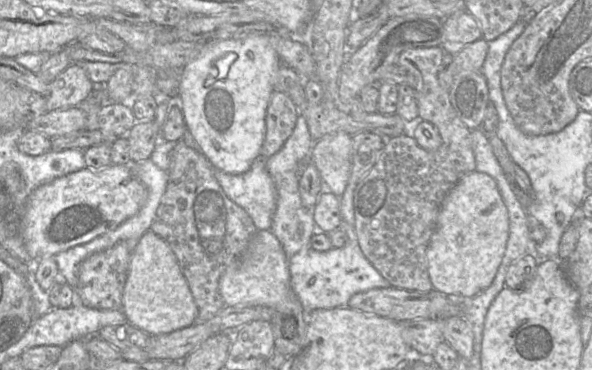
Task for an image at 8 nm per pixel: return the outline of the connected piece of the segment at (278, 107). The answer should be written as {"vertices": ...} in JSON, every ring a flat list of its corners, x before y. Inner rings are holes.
{"vertices":[[274,90,266,111,266,133,261,157,267,159,283,147,293,132,298,116,297,107,291,98]]}

